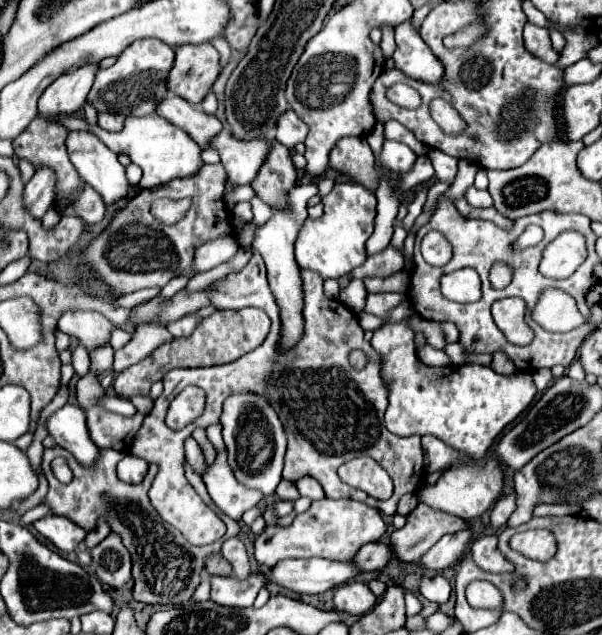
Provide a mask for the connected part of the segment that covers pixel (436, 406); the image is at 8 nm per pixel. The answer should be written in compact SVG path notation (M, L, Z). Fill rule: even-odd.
M407 317L401 323L387 325L387 331L373 333L371 339L371 347L381 357L381 377L389 391L387 429L399 437L435 435L471 457L483 457L503 427L531 405L535 397L531 373L521 371L503 377L479 363L427 367L415 355L413 335Z

